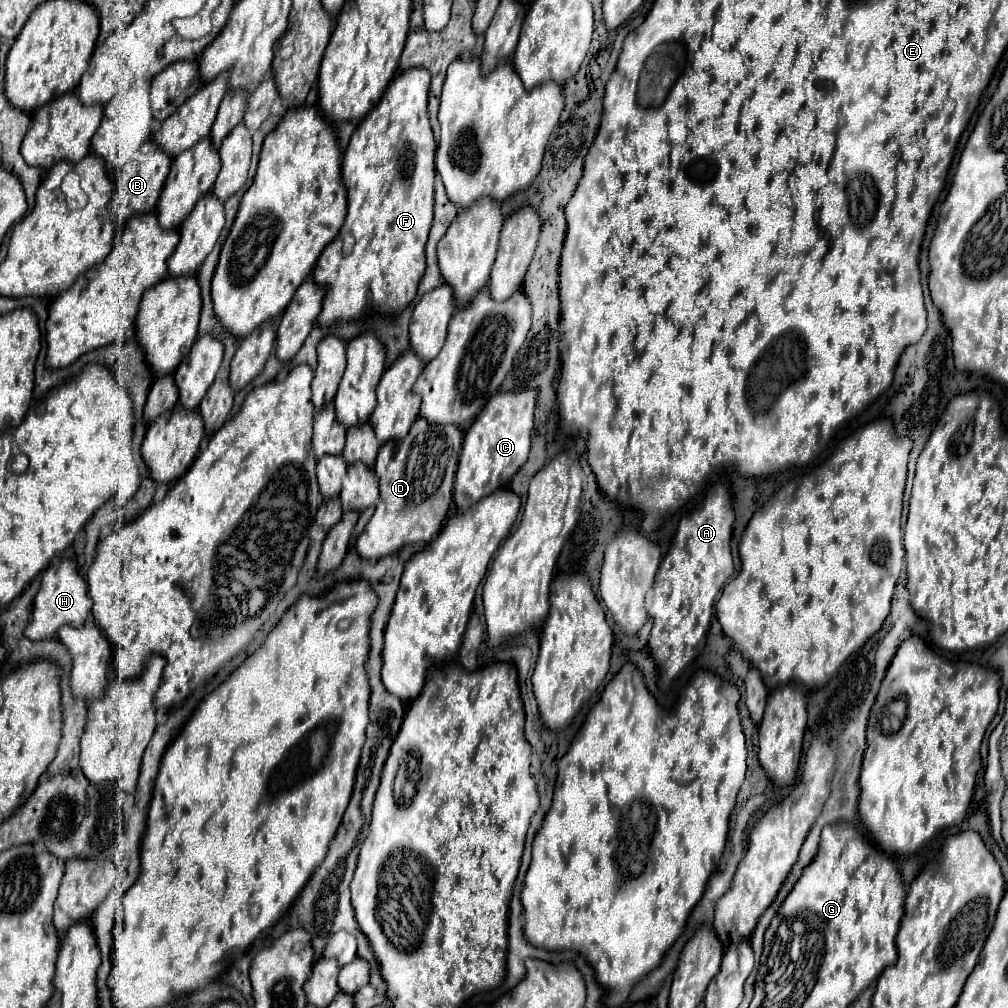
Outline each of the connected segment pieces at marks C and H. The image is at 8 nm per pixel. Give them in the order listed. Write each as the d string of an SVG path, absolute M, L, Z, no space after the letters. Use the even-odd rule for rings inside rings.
M534 391L520 393L498 393L484 405L472 427L464 435L462 455L458 461L456 483L454 483L454 503L460 511L470 509L482 497L496 489L508 487L516 471L526 463L530 451L530 437L534 427Z
M62 559L54 571L54 567L48 567L38 595L34 597L34 609L32 609L32 621L28 623L24 635L32 641L42 641L42 639L52 639L58 635L58 629L62 625L74 625L82 627L84 621L90 615L92 599L88 597L86 581L78 575L78 567L74 559Z

